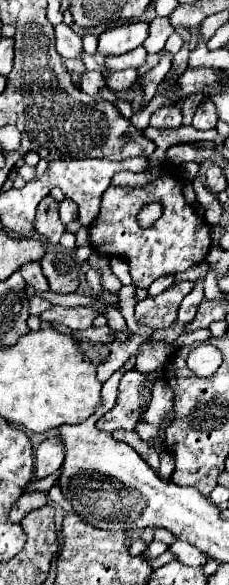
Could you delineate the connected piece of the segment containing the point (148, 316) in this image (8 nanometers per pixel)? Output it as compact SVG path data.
M179 282L155 298L149 296L149 298L137 302L137 306L135 306L137 308L135 310L137 324L149 326L153 330L169 328L177 320L177 310L179 310L181 300L191 290L193 290L193 282Z

